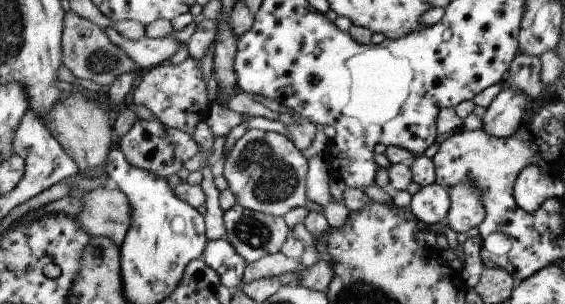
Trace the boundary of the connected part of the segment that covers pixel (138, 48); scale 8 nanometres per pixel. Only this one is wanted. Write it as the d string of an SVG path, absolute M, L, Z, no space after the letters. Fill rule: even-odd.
M108 26L105 31L116 46L126 50L126 54L138 64L139 68L146 68L146 70L164 64L184 46L184 42L176 40L173 35L153 39L145 34L139 40L128 40L112 26Z

